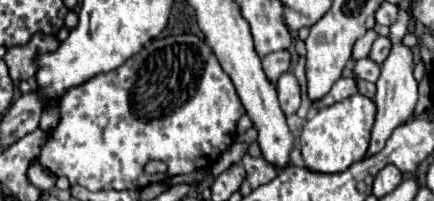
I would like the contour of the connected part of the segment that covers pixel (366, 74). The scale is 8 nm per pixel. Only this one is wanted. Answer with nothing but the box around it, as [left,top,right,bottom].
[354,58,380,82]

